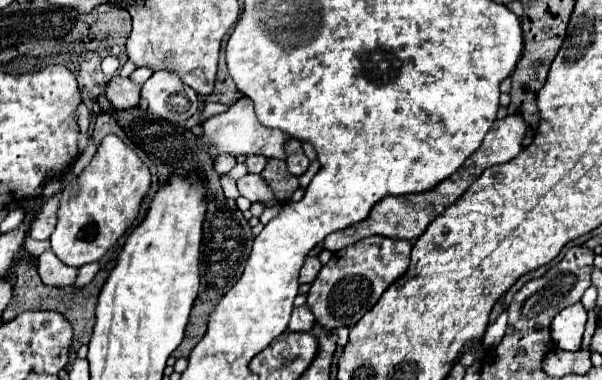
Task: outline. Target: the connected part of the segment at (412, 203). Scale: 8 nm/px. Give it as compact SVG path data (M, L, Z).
M507 115L503 119L495 119L495 123L489 129L489 133L485 135L481 147L473 155L469 155L469 159L453 175L449 175L449 179L437 183L437 187L423 191L423 193L409 193L409 195L401 195L401 197L389 195L389 197L377 201L367 219L353 225L351 229L343 229L333 235L327 235L323 241L325 249L339 251L339 249L353 245L353 243L361 241L363 237L371 237L371 235L415 241L437 215L441 215L451 203L455 203L465 193L465 189L469 185L473 185L473 181L479 179L479 175L487 167L493 167L493 165L499 165L499 163L505 163L505 161L511 161L513 157L517 157L517 153L523 149L523 145L521 145L523 137L525 137L525 121L521 119L521 115Z

